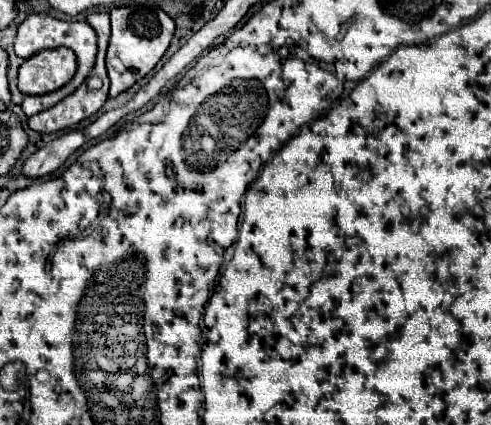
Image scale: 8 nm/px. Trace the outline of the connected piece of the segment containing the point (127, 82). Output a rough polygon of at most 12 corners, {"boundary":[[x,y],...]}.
{"boundary":[[160,8],[110,12],[110,98],[164,56],[174,20]]}

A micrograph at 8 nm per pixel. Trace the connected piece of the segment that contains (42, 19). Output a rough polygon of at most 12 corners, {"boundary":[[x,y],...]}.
{"boundary":[[30,14],[18,26],[16,56],[66,48],[92,70],[96,32],[88,22]]}

